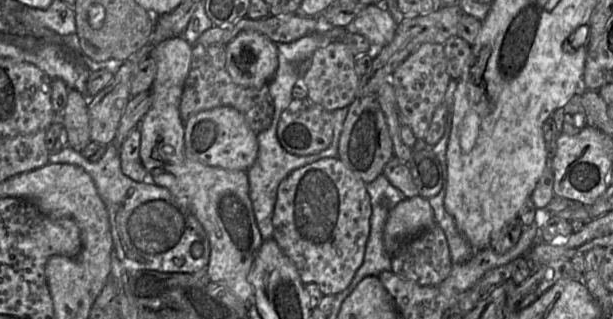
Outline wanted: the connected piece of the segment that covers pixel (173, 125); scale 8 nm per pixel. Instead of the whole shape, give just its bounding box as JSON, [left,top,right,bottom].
[139,35,263,302]

